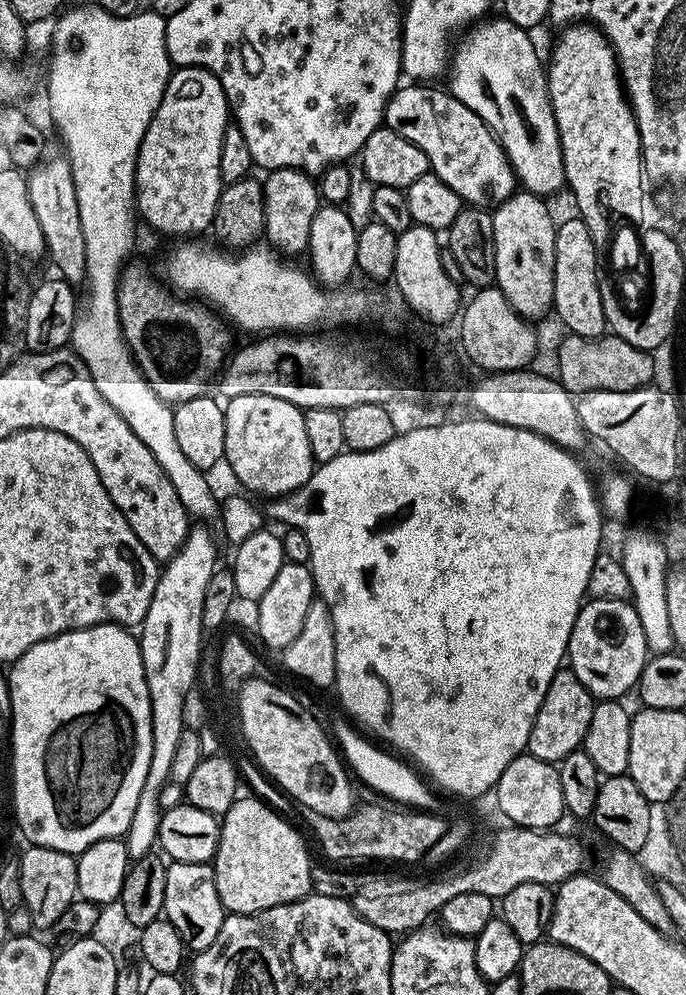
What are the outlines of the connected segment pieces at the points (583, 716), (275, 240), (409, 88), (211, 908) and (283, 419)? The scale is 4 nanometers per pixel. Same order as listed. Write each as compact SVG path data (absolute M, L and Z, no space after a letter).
M561 667L554 674L546 694L542 698L542 706L534 718L534 726L530 730L526 752L534 758L559 762L566 754L577 751L586 738L586 730L590 730L590 718L594 707L594 697L582 682L573 674L571 667Z
M274 168L263 177L264 185L264 236L267 243L288 258L307 253L310 222L320 207L320 190L311 175L297 168Z
M420 82L406 84L397 87L388 100L384 111L384 124L390 130L402 134L402 138L414 142L414 146L418 146L418 150L426 154L429 169L435 172L438 178L442 178L442 182L446 182L450 190L457 192L465 205L484 206L489 203L487 200L492 200L491 203L497 205L503 200L509 200L518 188L516 172L508 160L508 155L496 140L496 136L486 126L486 122L482 122L482 118L478 118L474 110L458 102L458 98L443 87L432 88L436 86L425 86Z
M172 862L166 870L166 902L163 919L169 920L182 934L182 942L189 953L195 954L206 950L214 938L218 938L218 930L222 930L225 910L218 898L218 886L214 882L214 870L211 863L191 864L190 862Z
M250 394L234 398L224 404L226 418L226 446L224 460L232 467L236 480L249 488L249 493L257 492L267 498L287 496L296 488L301 488L312 476L314 461L310 454L310 442L306 438L306 422L302 409L282 398L270 398L266 394Z

